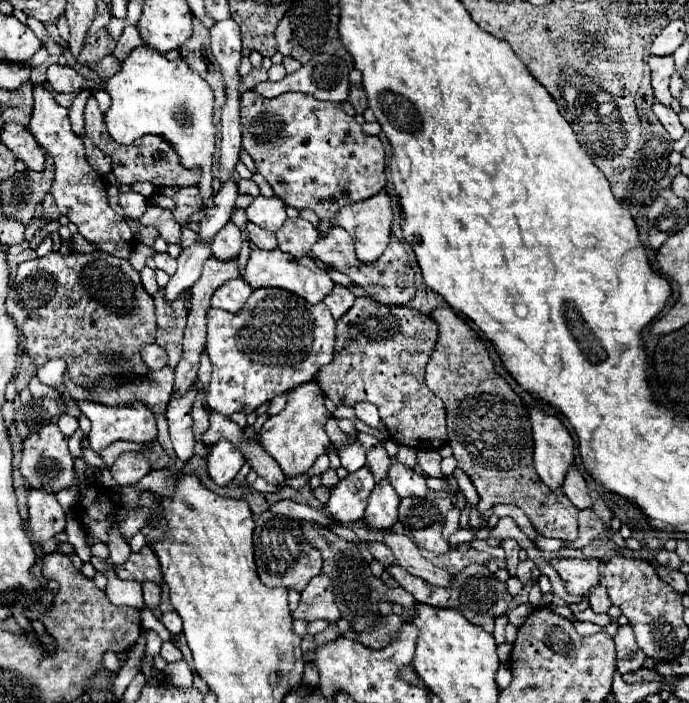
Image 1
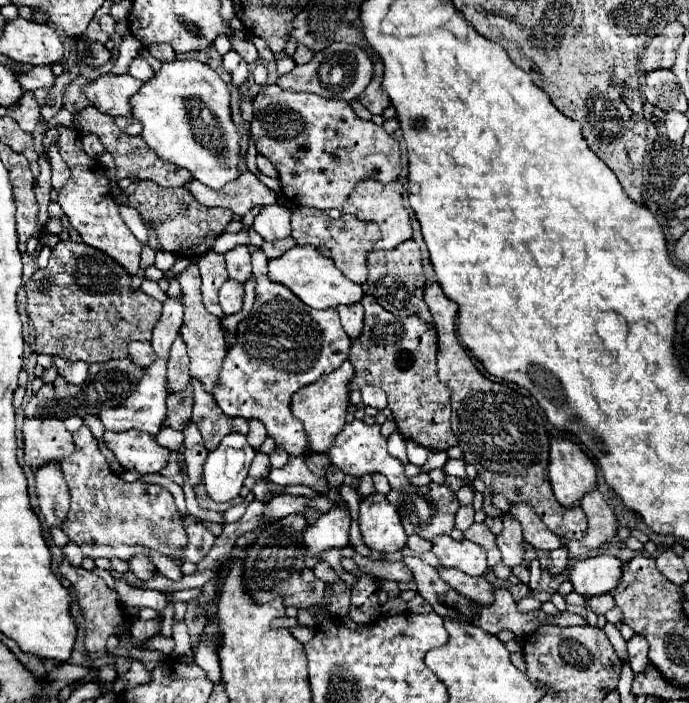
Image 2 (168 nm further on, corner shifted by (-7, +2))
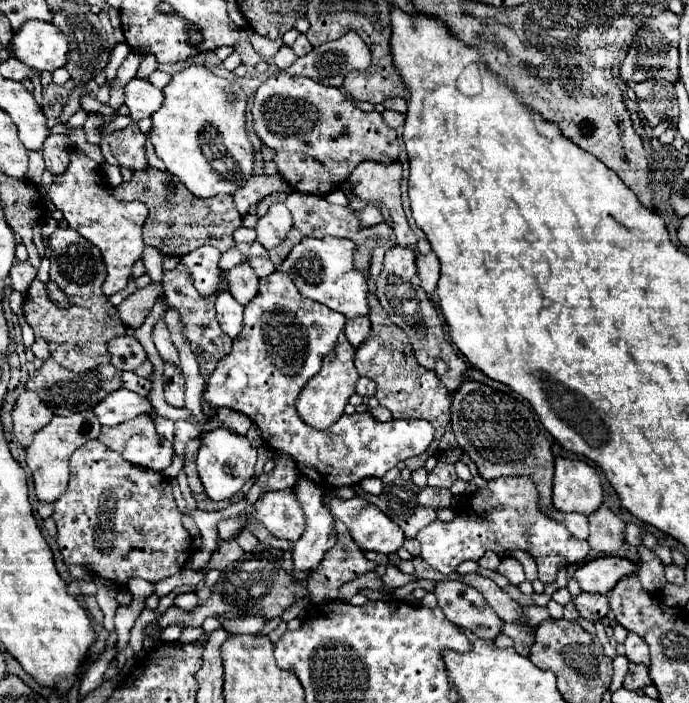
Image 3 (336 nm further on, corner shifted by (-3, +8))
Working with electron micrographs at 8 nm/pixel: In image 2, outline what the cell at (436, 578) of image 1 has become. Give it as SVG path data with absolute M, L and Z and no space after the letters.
M444 566L438 568L438 574L446 584L450 584L456 592L470 598L472 602L490 604L494 600L494 596L492 596L494 586L488 584L486 578L482 578L482 576L474 578L474 576L468 576L456 568L444 568Z

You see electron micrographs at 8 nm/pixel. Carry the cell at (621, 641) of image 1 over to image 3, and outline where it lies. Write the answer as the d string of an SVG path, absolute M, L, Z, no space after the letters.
M628 634L626 642L624 642L624 648L626 648L626 658L628 658L630 662L650 666L648 644L646 644L644 640L640 640L640 636L638 636L638 634Z

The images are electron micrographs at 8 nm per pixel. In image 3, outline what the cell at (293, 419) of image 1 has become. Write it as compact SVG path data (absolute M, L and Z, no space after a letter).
M340 332L338 340L336 340L336 348L322 360L322 370L314 378L308 380L308 384L304 386L304 390L298 396L296 408L298 408L300 418L306 424L310 424L314 428L328 428L344 414L344 406L348 404L350 396L354 394L354 384L360 378L354 368L354 352L356 350L352 346L348 346L344 332Z

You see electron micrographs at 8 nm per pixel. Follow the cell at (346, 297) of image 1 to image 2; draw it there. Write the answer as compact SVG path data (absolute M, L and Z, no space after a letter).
M352 304L352 306L338 306L336 308L338 314L340 314L340 322L346 330L346 334L350 338L356 338L360 336L360 328L362 328L362 322L364 322L364 310L362 310L362 304Z

